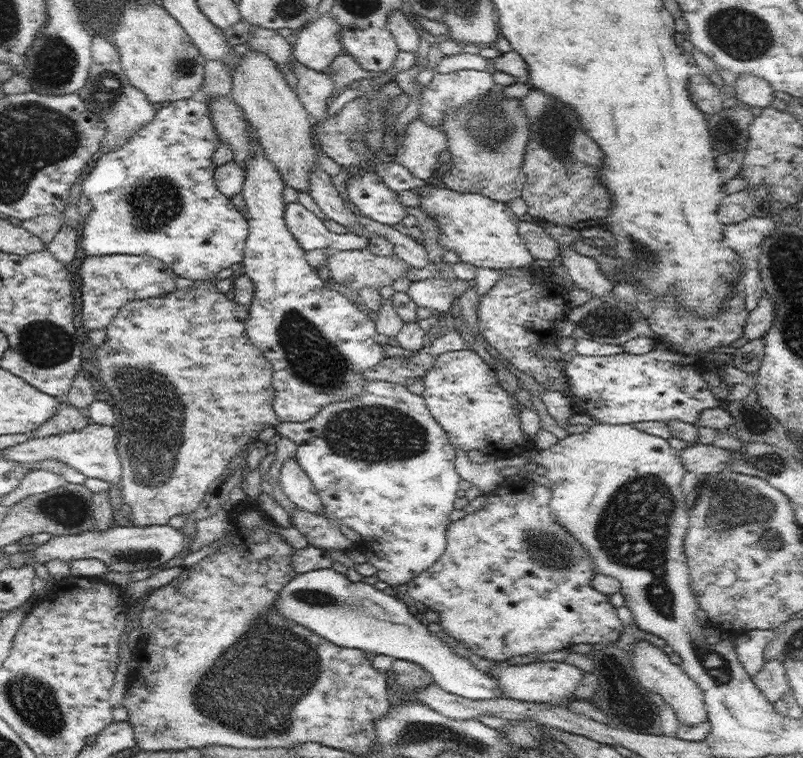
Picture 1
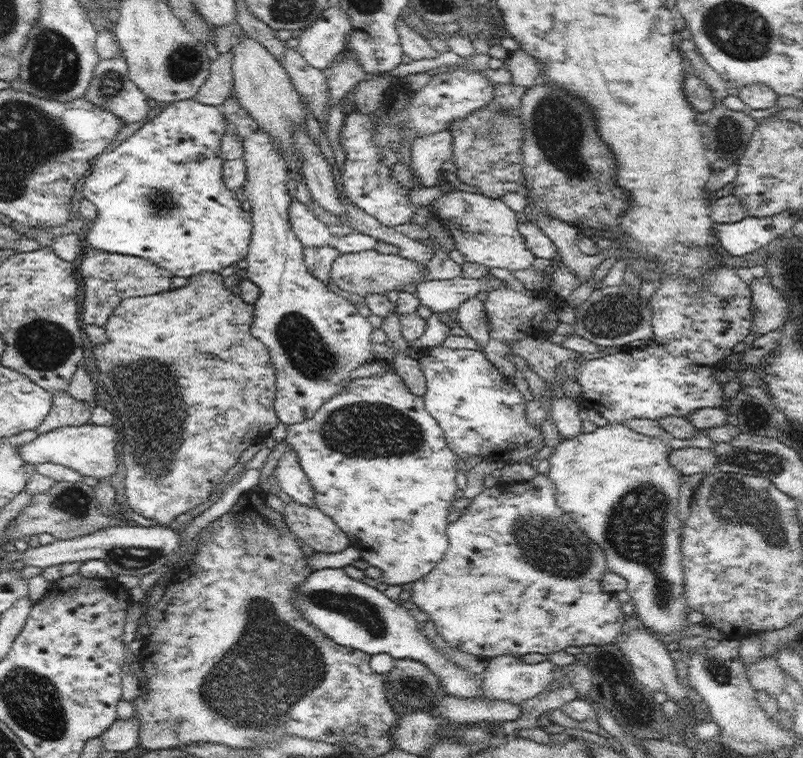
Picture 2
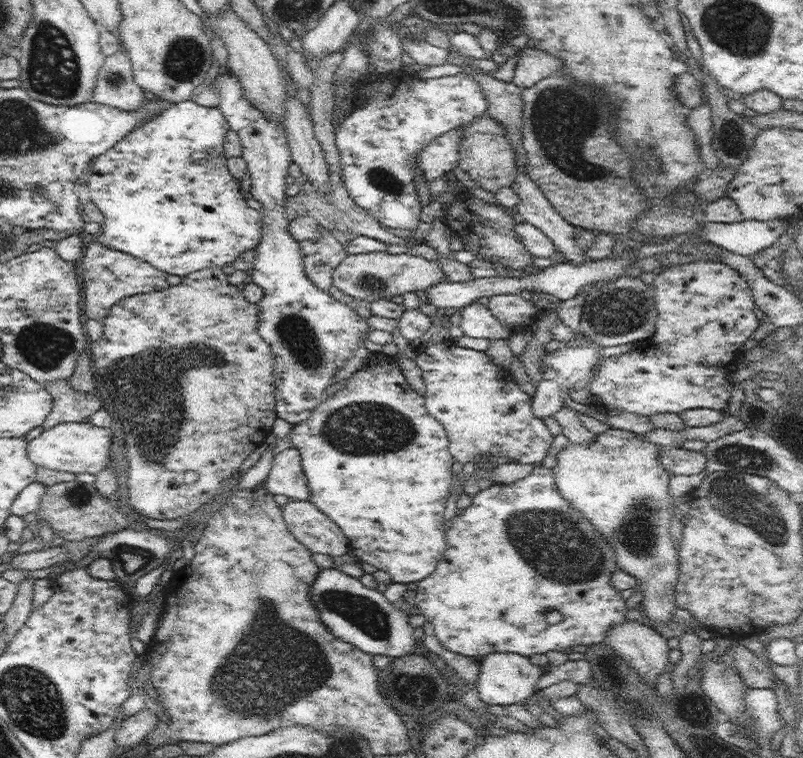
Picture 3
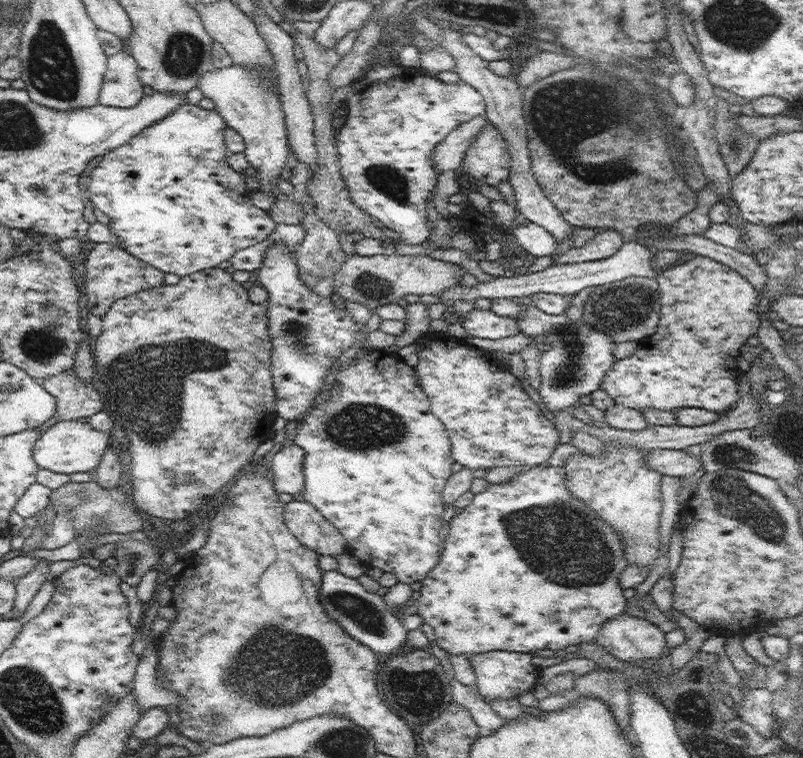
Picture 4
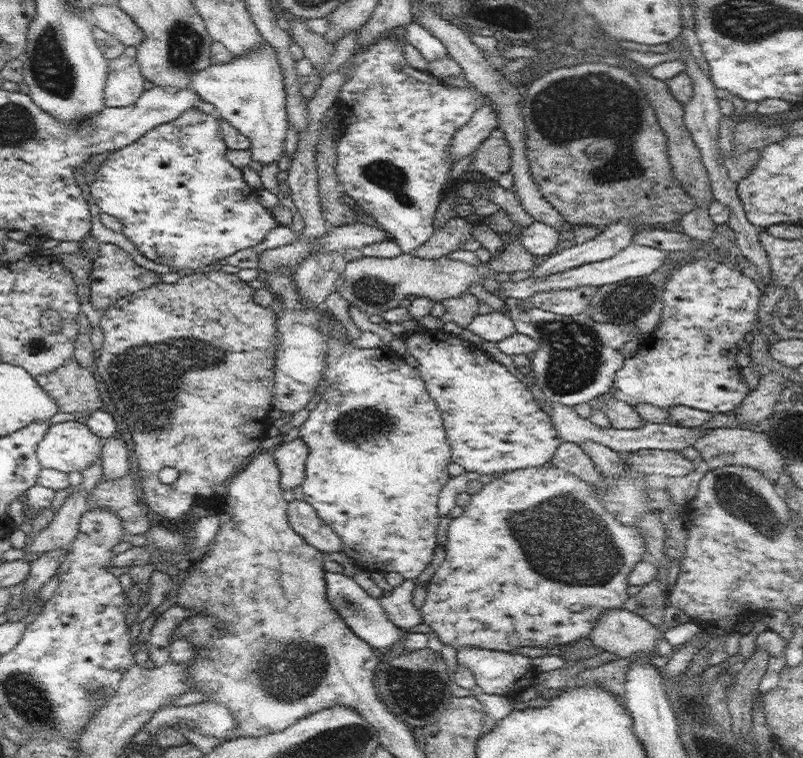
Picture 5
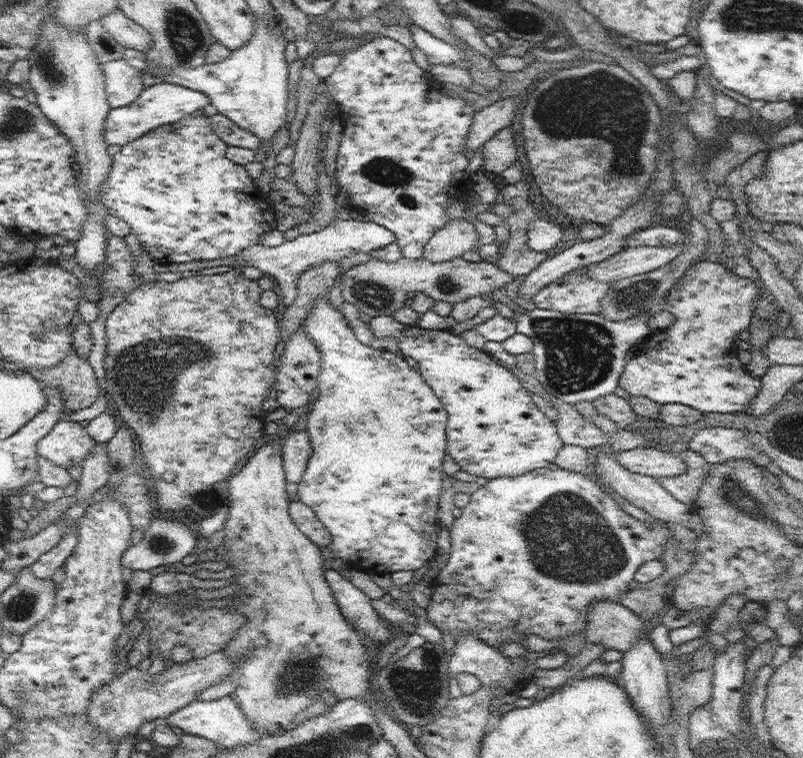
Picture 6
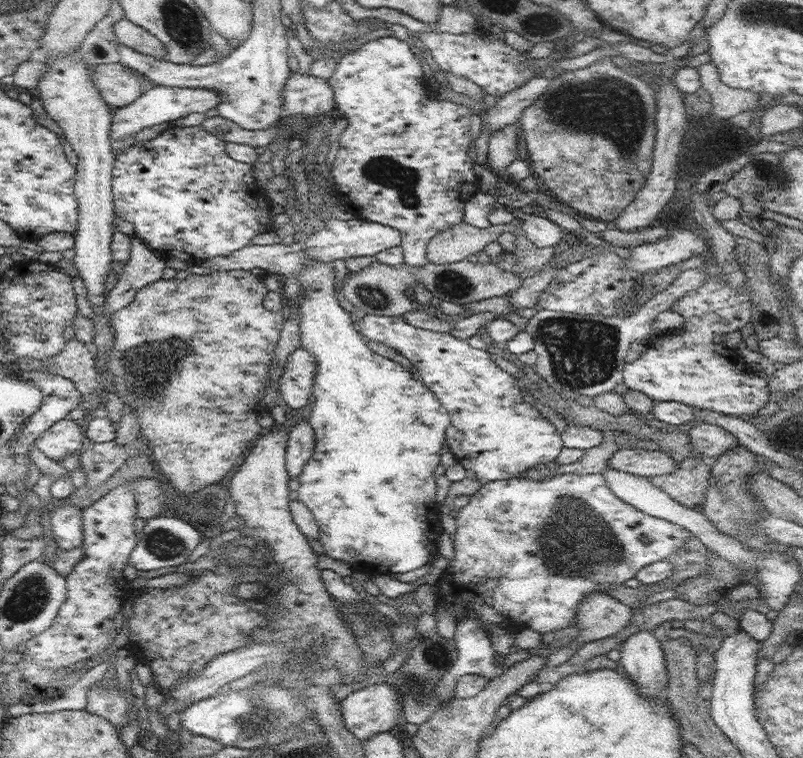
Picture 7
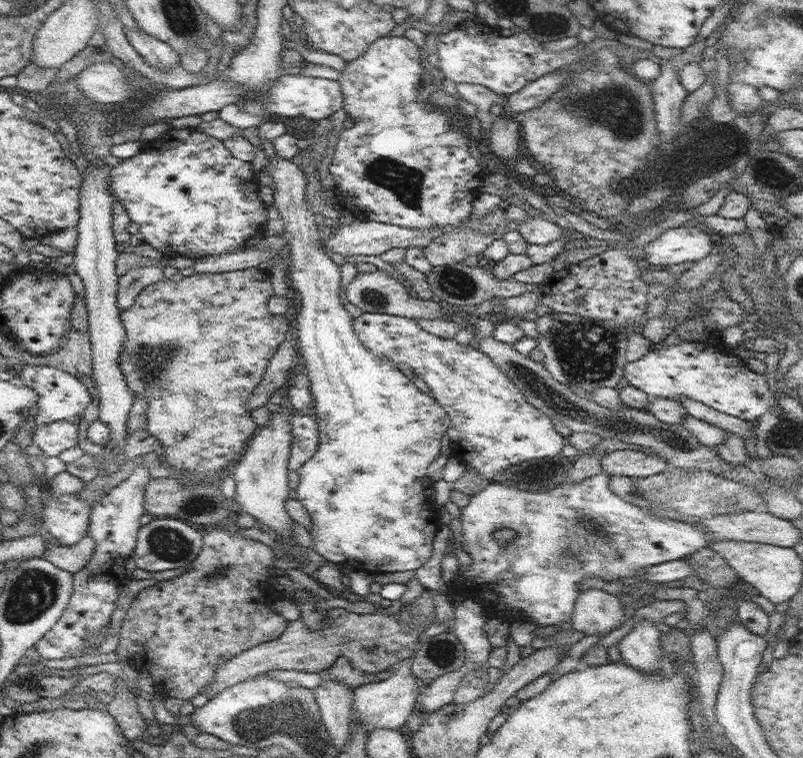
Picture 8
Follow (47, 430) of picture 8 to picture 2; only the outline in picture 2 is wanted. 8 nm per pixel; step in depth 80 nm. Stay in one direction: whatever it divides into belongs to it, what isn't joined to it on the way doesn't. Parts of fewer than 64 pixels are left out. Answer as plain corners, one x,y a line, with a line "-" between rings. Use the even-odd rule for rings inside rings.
93,423
84,426
66,426
50,430
19,446
19,455
30,464
37,465
43,462
53,462
68,466
78,471
82,476
93,476
94,478
110,478
118,468
116,461
116,439
118,430
108,426
99,426

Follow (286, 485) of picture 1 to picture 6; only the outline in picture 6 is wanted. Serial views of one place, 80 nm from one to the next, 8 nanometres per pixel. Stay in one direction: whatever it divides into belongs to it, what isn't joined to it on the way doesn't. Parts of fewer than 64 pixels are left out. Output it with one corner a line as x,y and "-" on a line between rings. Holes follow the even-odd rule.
291,432
282,446
282,458
287,482
298,484
312,456
313,446
310,444
308,432

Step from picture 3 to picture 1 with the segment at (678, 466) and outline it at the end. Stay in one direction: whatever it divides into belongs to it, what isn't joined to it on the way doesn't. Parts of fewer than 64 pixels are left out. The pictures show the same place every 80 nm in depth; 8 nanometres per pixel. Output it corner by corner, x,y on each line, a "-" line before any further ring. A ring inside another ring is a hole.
694,443
693,446
683,448
679,457
688,472
698,476
719,475
728,469
731,451
714,444

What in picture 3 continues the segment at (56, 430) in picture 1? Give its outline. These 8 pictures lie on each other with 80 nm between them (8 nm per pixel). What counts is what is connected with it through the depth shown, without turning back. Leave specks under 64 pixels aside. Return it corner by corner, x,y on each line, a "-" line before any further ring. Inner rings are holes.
56,380
44,386
52,396
52,411
42,424
43,430
48,430
58,424
84,422
101,409
102,402
94,392
82,394
76,392
68,380

